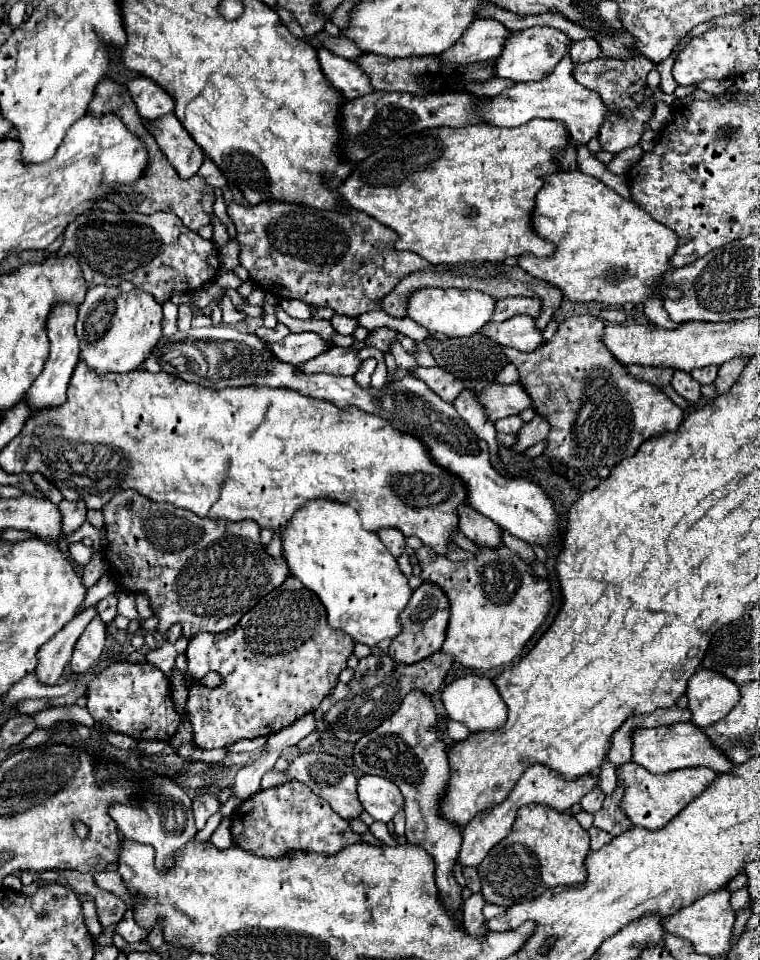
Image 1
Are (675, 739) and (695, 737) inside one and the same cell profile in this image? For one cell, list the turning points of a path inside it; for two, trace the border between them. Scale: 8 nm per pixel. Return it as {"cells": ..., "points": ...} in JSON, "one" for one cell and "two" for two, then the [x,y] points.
{"cells":"one","points":[[685,739]]}

